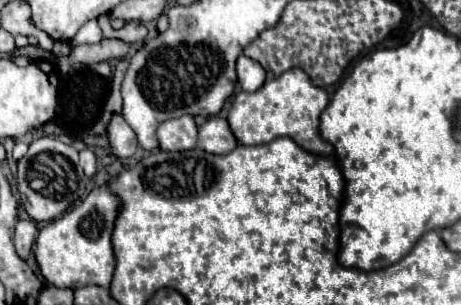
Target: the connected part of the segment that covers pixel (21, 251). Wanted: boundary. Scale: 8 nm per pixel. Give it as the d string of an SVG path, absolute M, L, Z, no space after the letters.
M18 221L16 223L16 231L14 231L14 245L16 245L16 251L22 259L26 259L30 255L30 249L32 249L32 243L36 239L36 223L34 221Z

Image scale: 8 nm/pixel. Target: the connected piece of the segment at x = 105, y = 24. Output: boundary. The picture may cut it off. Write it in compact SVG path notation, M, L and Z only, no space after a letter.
M108 17L100 19L100 27L102 27L104 37L120 39L120 41L126 41L126 43L140 43L148 35L148 29L142 23L126 23L122 29L112 29Z

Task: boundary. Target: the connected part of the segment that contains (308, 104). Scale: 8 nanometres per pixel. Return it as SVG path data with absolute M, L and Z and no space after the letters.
M290 69L280 77L268 79L254 93L240 91L234 97L232 107L228 111L228 123L240 145L260 145L270 143L276 137L290 137L304 151L328 157L334 153L334 149L330 143L322 141L318 133L320 113L324 111L326 105L328 105L326 91L314 87L302 69Z

